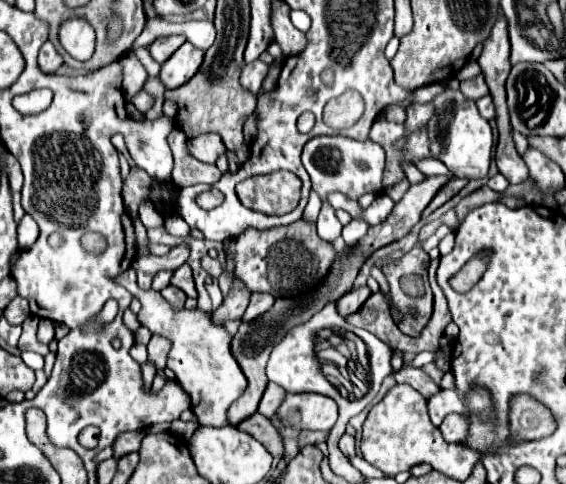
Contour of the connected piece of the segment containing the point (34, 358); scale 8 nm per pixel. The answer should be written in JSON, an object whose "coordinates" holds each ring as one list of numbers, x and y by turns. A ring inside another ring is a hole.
{"coordinates":[[21,351,21,359,23,359,29,367,33,367,35,371,41,371,41,369,43,369,43,355,39,355,39,353,35,353,35,351]]}

